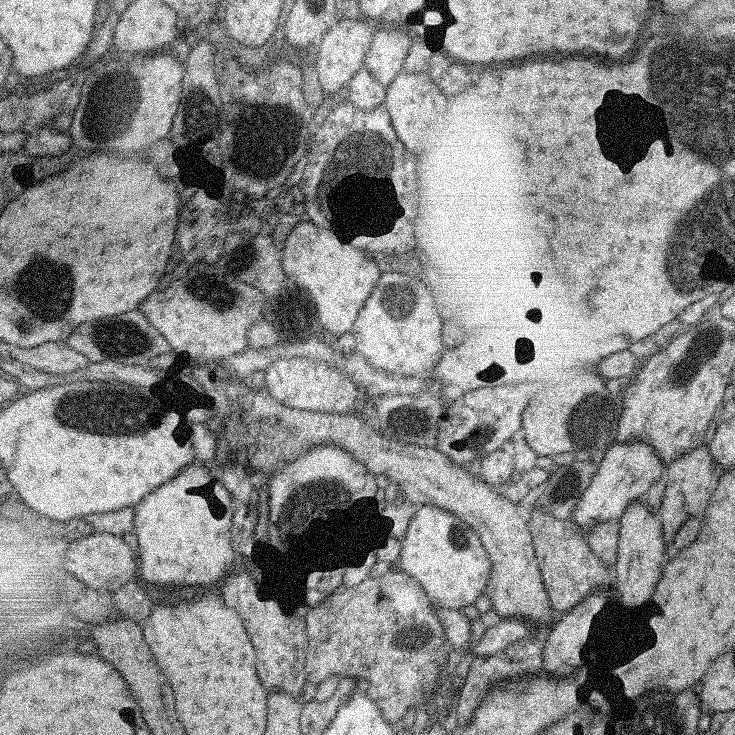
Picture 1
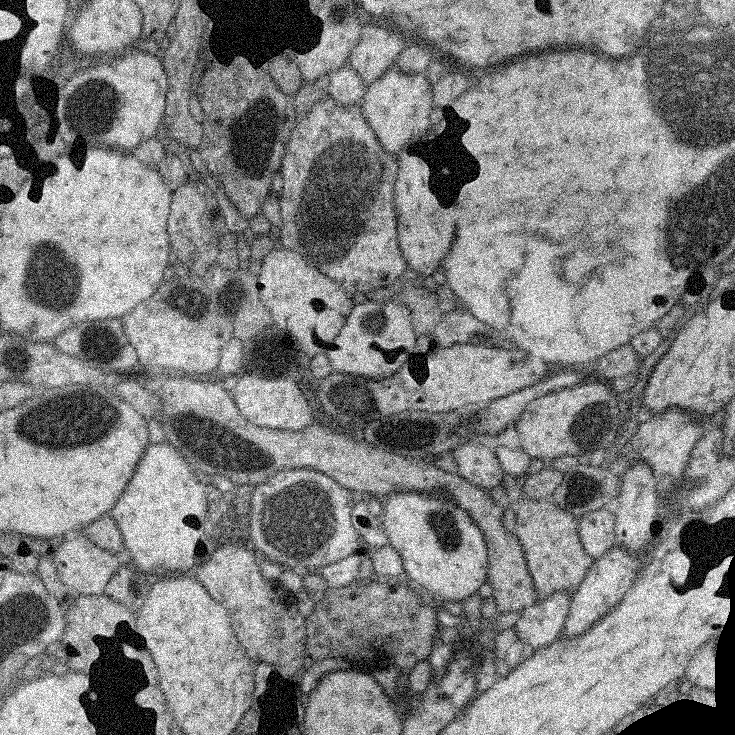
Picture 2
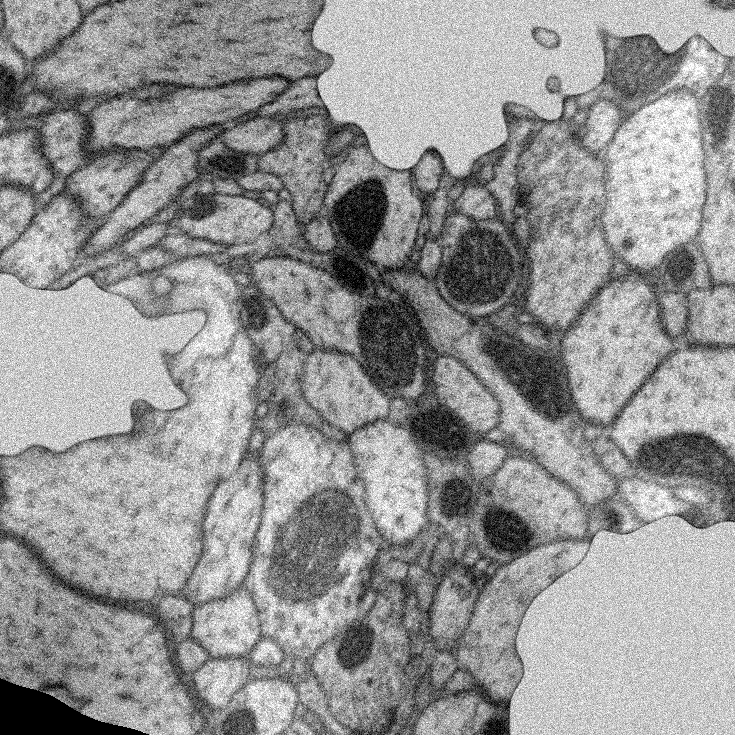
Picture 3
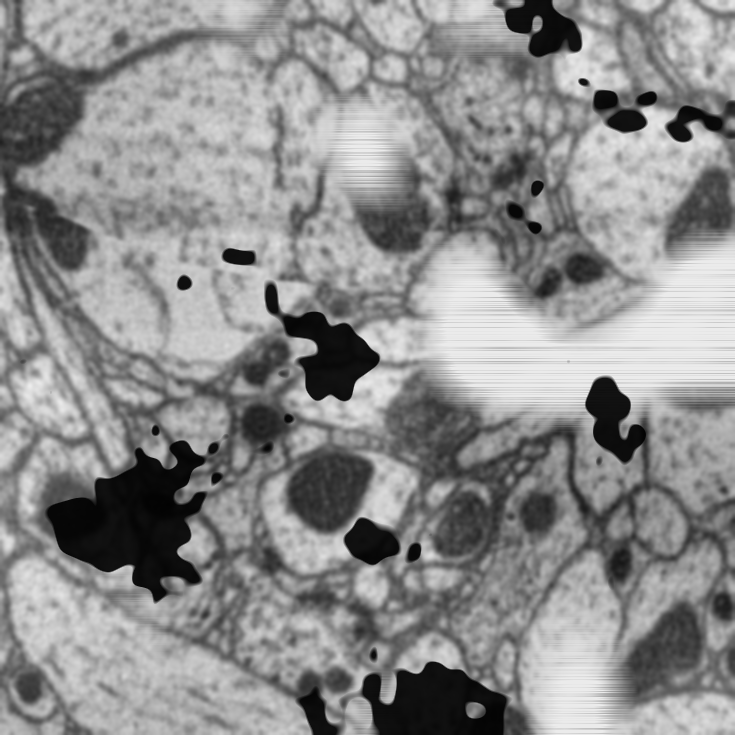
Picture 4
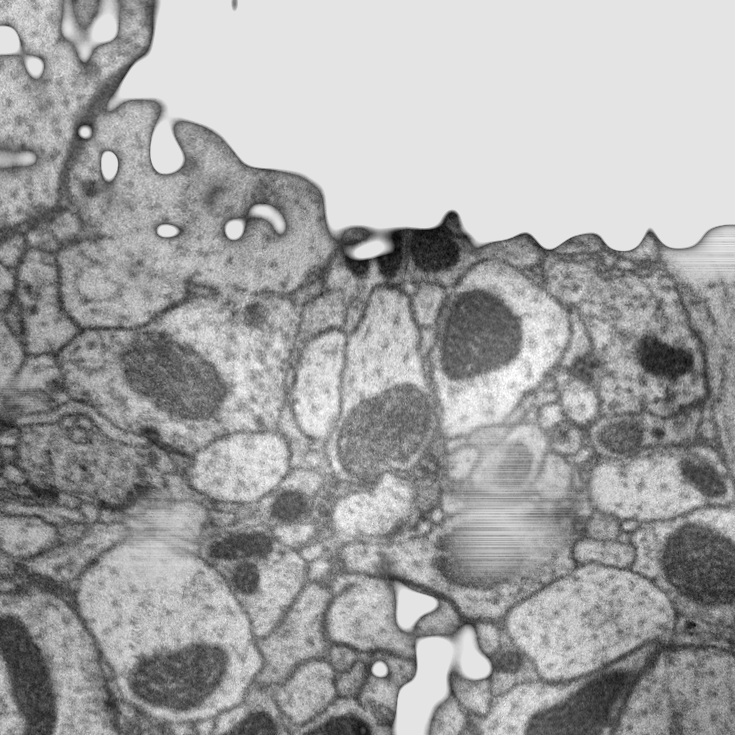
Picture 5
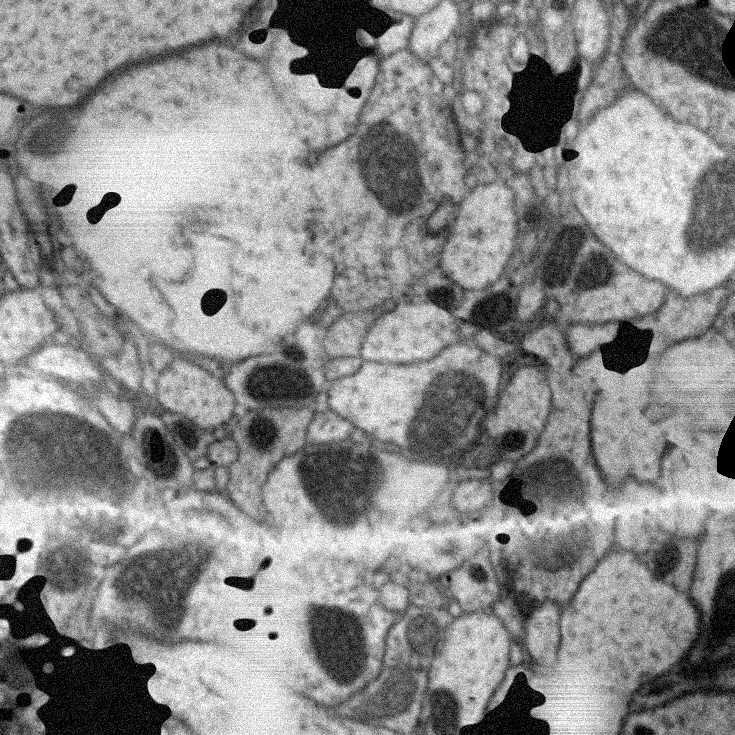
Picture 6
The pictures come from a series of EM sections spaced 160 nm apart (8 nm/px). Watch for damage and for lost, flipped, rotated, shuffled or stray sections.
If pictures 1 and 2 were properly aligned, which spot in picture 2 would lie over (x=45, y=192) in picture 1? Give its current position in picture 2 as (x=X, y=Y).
(x=54, y=189)

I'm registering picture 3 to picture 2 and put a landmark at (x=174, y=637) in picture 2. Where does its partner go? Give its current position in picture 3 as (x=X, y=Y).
(x=662, y=192)

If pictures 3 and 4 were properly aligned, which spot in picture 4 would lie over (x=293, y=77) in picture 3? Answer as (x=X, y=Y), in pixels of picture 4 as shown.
(x=161, y=635)

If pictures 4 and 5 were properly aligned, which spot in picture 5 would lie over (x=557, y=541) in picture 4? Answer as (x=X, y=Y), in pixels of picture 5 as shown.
(x=507, y=577)

